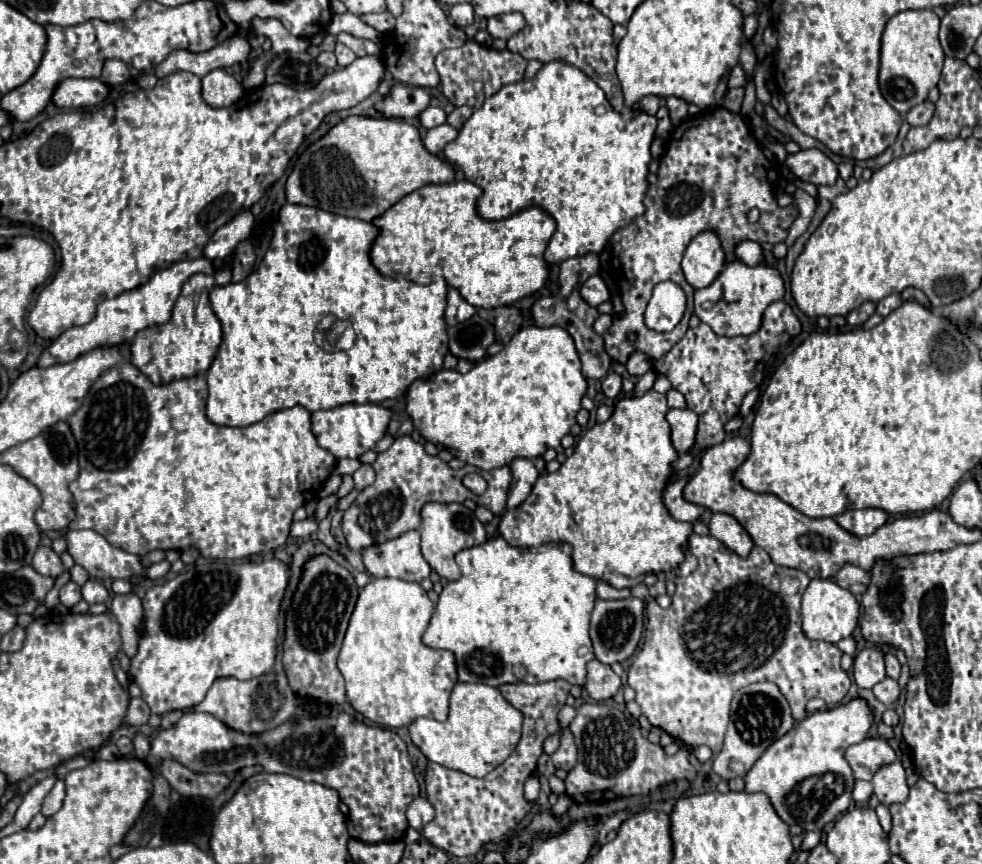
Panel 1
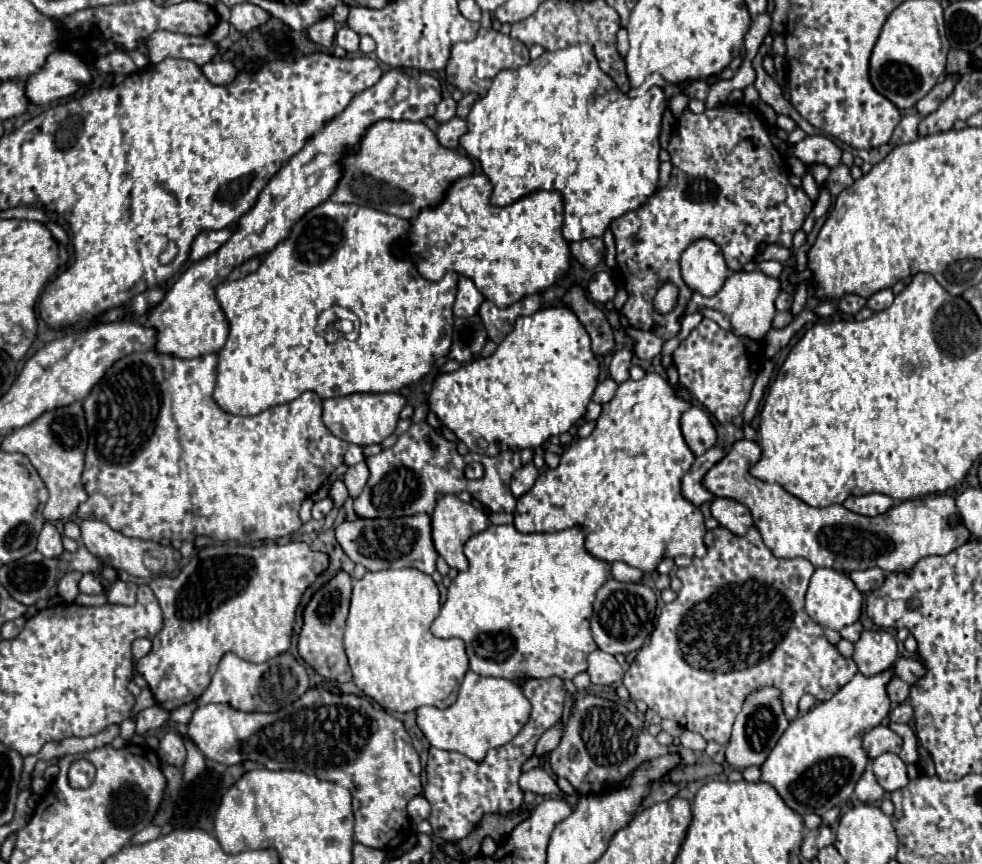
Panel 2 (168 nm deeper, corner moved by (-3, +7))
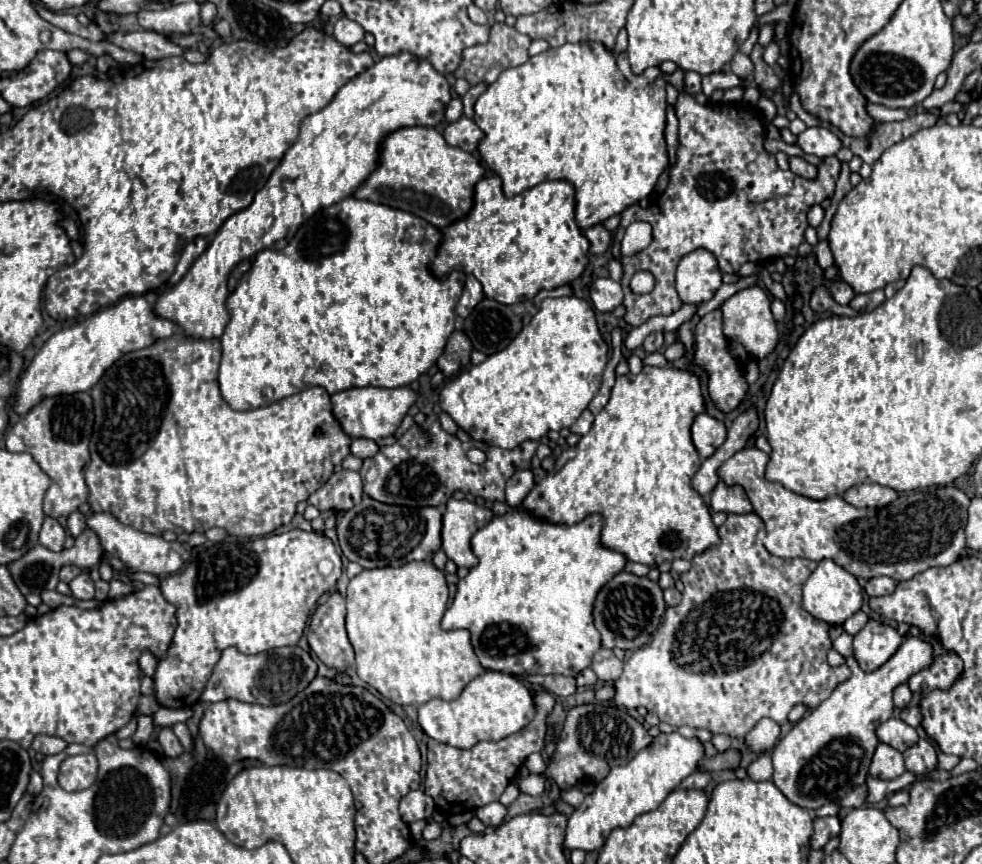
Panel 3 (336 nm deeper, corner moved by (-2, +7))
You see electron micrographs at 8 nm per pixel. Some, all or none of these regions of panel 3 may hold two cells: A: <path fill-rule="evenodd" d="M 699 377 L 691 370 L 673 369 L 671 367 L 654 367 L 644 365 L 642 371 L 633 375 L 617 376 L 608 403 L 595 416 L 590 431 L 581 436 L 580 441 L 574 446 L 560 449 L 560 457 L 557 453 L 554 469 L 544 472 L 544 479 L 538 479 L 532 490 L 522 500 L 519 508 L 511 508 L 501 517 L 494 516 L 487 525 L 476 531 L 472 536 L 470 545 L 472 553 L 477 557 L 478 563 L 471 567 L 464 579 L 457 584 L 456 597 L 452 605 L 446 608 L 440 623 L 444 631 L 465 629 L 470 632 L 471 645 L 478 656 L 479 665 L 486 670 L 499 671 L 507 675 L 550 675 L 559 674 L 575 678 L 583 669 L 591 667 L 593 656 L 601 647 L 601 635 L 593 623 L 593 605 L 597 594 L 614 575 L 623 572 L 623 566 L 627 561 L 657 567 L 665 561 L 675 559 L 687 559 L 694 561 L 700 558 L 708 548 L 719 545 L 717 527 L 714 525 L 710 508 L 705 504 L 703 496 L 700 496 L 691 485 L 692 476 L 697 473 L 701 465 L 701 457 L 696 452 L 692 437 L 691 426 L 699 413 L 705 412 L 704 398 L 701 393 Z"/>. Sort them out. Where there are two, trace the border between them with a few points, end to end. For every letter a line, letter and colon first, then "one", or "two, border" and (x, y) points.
A: two, border (519, 508), (557, 524), (574, 524), (596, 513), (602, 518), (599, 541), (627, 560)

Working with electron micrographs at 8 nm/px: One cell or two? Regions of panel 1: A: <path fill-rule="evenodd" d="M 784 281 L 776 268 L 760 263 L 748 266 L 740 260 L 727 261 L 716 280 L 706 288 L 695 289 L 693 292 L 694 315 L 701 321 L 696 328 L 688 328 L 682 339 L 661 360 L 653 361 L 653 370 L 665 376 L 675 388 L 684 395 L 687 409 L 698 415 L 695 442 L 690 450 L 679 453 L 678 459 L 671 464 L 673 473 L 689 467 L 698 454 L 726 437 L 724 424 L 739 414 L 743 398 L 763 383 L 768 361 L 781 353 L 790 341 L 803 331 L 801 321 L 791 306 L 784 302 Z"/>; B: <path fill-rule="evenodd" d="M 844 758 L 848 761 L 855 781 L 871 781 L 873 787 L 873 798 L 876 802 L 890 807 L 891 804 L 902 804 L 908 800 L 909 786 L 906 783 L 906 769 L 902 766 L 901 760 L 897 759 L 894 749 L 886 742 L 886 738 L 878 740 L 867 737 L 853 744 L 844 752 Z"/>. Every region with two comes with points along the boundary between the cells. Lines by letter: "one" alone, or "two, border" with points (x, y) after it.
A: two, border (782, 299), (773, 301), (763, 311), (759, 326), (747, 335), (720, 335), (701, 323)
B: two, border (896, 760), (885, 764), (871, 780)

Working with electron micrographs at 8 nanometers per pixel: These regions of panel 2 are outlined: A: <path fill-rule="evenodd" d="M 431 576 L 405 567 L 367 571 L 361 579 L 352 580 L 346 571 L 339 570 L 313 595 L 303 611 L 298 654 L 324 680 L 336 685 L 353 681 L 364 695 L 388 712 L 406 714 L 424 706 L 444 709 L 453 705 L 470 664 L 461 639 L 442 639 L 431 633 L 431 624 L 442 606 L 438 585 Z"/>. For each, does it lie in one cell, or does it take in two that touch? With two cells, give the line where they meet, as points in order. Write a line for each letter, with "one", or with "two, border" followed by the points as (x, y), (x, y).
A: two, border (352, 580), (348, 613), (343, 629), (343, 648), (352, 680)

